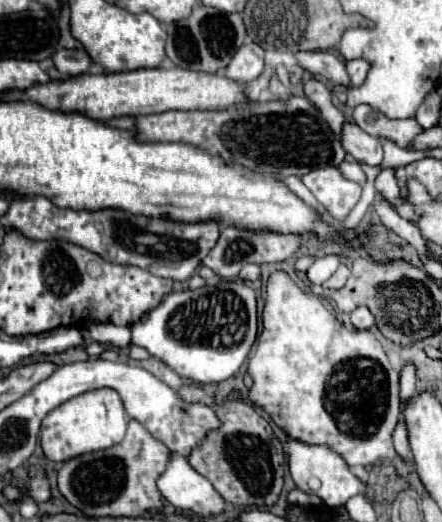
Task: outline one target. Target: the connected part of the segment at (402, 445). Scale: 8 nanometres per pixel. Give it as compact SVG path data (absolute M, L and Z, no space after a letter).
M404 415L398 417L398 425L394 429L394 447L396 447L396 453L404 459L410 459L412 457L412 451L410 451L410 445L408 445L408 429L404 429Z

